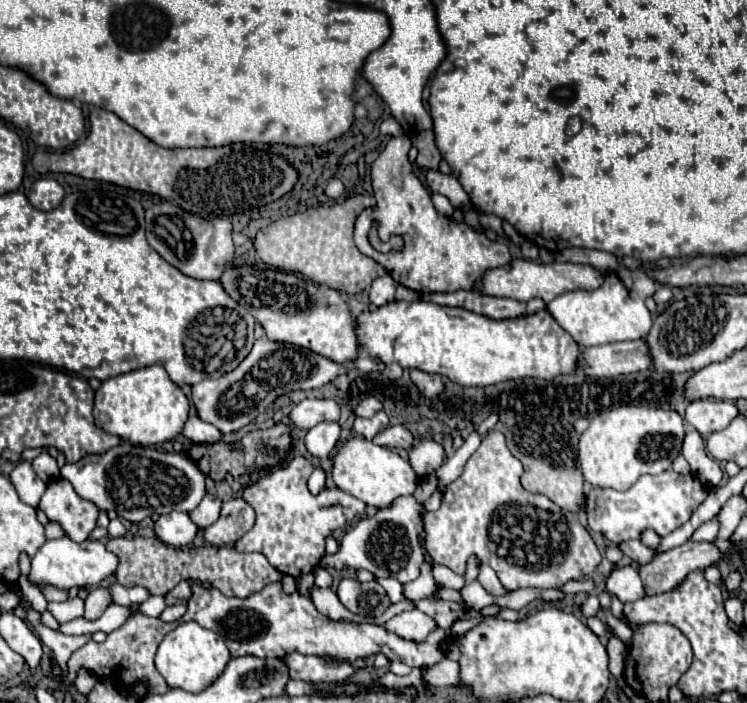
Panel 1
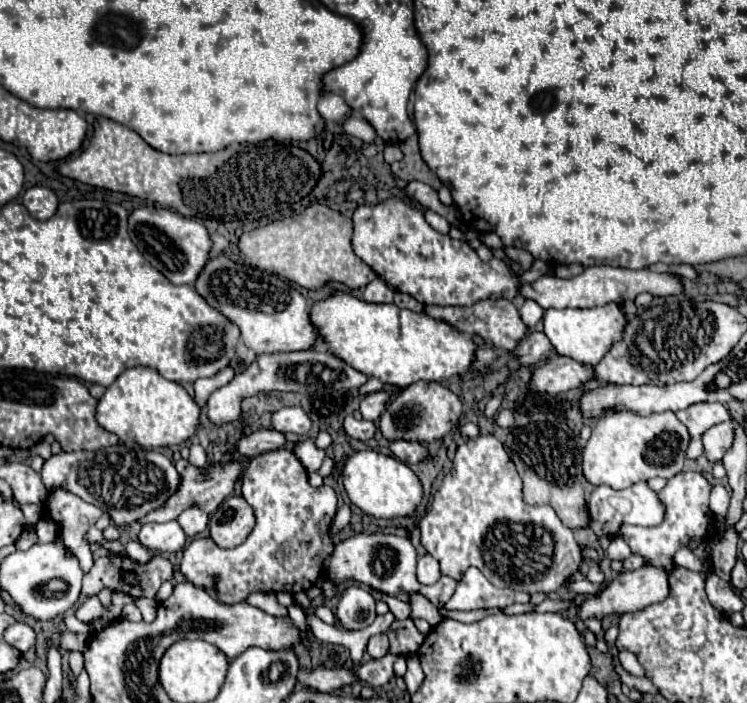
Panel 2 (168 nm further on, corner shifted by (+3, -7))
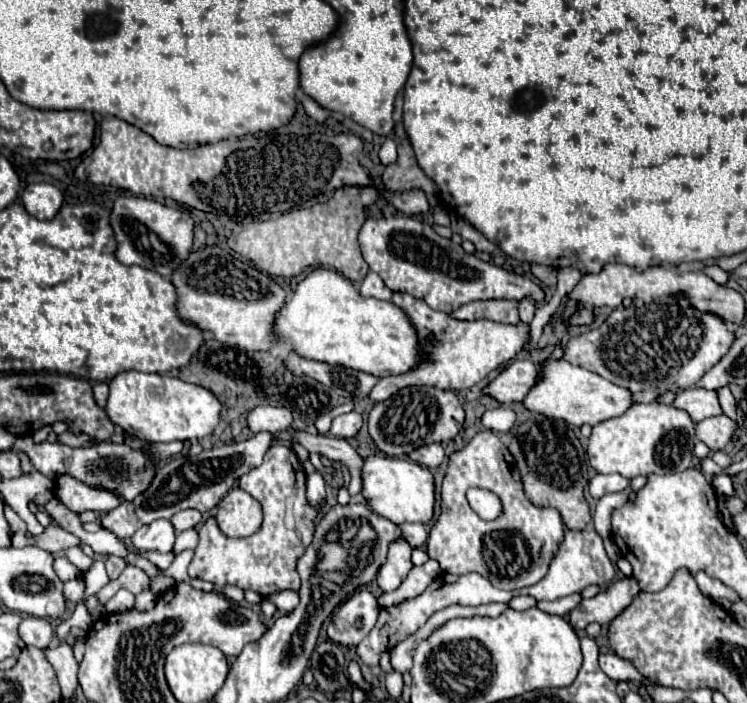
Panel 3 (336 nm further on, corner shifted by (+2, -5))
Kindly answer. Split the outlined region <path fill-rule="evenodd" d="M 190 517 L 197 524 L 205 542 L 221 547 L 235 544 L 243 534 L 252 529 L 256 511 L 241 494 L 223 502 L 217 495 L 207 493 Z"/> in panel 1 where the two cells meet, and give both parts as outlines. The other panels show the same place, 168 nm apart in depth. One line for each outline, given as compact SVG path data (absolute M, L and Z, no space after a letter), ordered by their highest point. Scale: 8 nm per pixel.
M207 493L203 497L201 503L190 514L200 532L209 527L209 525L213 525L219 519L222 505L223 501L217 495L213 495L213 493Z
M236 494L233 499L223 502L219 519L200 532L204 541L214 547L233 545L252 529L256 521L256 511Z

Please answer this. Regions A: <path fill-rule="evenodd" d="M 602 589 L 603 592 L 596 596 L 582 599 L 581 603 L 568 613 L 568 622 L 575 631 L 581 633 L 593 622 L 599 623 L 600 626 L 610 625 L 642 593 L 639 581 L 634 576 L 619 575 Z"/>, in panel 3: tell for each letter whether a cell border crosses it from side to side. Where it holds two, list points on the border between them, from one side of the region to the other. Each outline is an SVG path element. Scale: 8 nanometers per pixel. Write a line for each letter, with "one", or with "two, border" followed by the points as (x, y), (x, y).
A: one

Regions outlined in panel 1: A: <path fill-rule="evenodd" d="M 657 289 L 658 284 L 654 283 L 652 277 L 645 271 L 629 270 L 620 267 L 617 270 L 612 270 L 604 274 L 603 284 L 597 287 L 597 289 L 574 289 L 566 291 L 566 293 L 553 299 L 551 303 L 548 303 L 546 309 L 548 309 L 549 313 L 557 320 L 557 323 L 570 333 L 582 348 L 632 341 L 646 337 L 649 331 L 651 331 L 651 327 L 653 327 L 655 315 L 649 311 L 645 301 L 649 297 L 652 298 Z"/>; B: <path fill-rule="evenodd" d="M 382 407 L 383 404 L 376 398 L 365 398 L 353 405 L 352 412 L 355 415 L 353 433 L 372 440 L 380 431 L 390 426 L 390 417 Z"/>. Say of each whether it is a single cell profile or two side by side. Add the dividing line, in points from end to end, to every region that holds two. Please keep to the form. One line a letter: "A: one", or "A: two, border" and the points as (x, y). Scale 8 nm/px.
A: one
B: two, border (381, 409), (373, 416), (355, 416)

